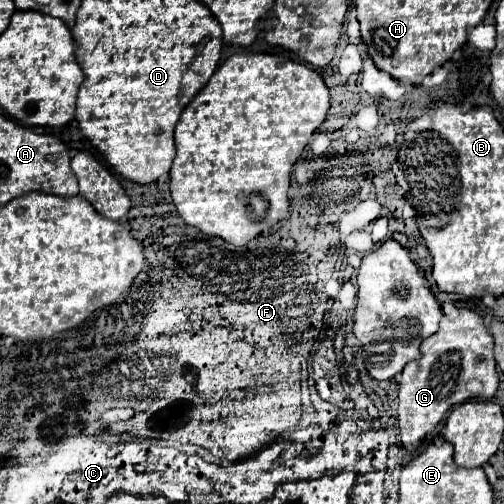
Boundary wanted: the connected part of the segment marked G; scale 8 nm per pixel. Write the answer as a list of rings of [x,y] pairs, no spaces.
[[[459,309],[455,319],[443,317],[439,331],[421,343],[421,359],[405,365],[399,377],[399,431],[405,449],[415,451],[443,421],[445,413],[467,399],[491,399],[499,387],[493,359],[493,337],[471,309]]]

